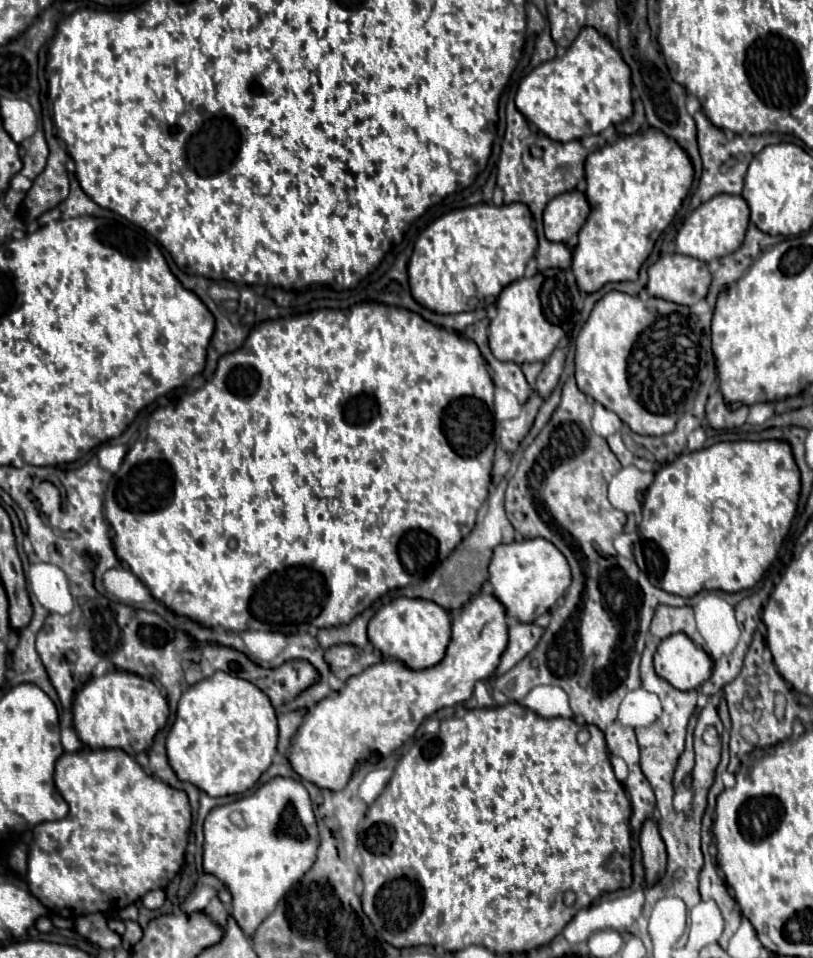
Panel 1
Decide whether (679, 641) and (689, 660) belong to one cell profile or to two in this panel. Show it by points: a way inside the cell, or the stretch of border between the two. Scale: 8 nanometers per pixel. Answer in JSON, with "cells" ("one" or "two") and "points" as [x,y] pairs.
{"cells":"one","points":[[687,651]]}

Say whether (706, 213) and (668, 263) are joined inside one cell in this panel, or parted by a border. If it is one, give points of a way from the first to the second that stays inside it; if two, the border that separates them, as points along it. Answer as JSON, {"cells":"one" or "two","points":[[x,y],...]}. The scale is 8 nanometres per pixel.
{"cells":"two","points":[[676,253],[679,253],[680,255],[687,255],[688,257],[694,257],[694,259],[699,259],[700,261],[706,262],[708,264]]}

